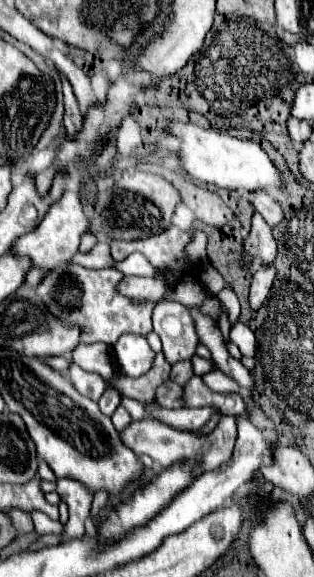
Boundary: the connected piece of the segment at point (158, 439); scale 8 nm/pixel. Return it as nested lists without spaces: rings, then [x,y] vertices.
[[[244,411],[242,415],[232,415],[232,417],[222,417],[220,423],[216,425],[216,429],[206,435],[206,437],[194,437],[192,433],[188,431],[176,431],[176,429],[170,429],[170,425],[162,425],[160,421],[150,421],[150,417],[144,417],[140,421],[132,421],[128,427],[124,427],[120,431],[120,437],[122,437],[122,443],[132,449],[138,457],[140,455],[150,455],[156,463],[160,463],[162,467],[168,467],[180,459],[198,459],[198,461],[204,461],[202,463],[202,469],[196,471],[196,473],[204,473],[204,471],[210,471],[210,469],[216,469],[220,463],[226,463],[232,455],[232,449],[234,449],[234,441],[236,441],[236,427],[238,427],[238,419],[250,419],[250,411]]]

